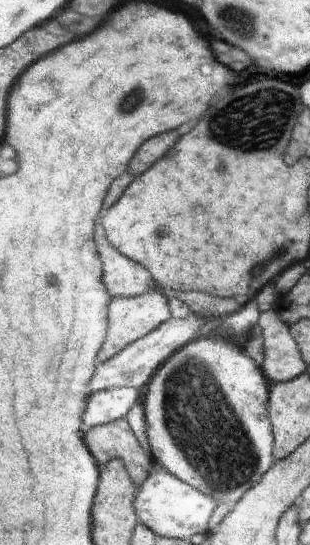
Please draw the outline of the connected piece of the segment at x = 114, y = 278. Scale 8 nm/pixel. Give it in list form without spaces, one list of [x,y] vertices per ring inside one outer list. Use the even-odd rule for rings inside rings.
[[[97,224],[97,244],[101,256],[105,256],[105,282],[113,296],[137,296],[155,288],[153,278],[141,264],[117,252],[109,242],[103,224]]]

